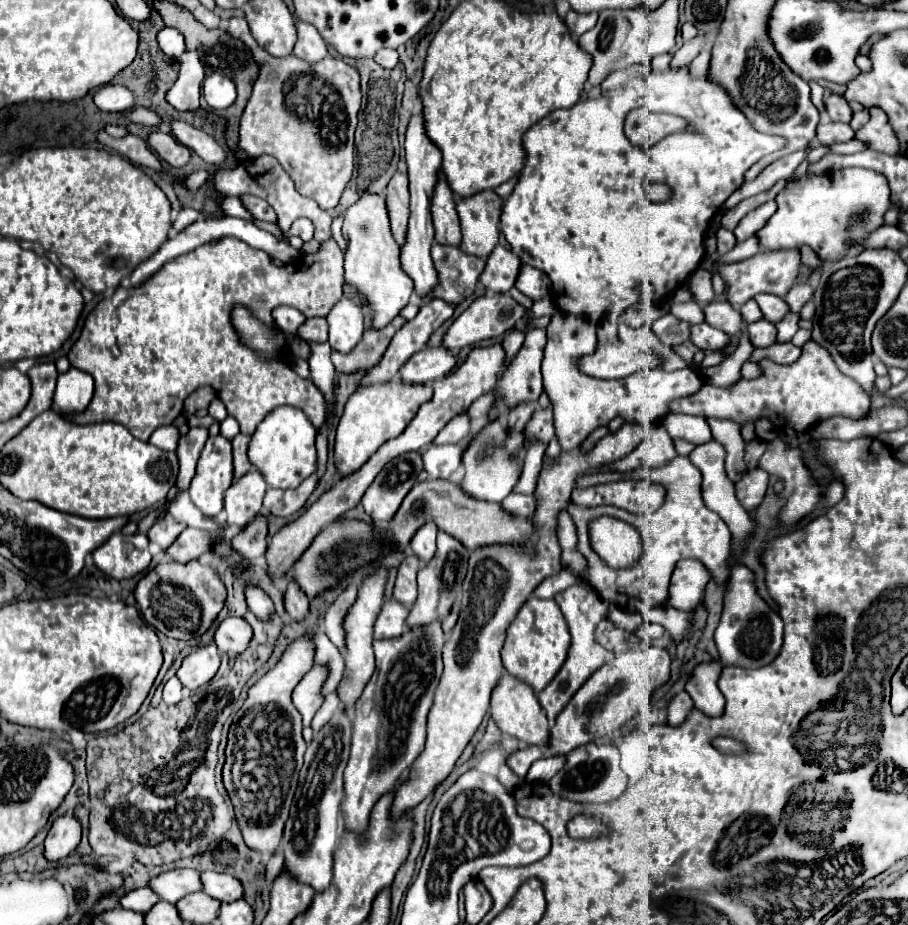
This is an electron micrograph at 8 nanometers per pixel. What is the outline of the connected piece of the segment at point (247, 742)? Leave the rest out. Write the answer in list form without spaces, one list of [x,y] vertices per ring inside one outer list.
[[[312,636],[296,638],[284,650],[278,664],[268,670],[248,690],[244,706],[236,712],[226,744],[226,762],[222,768],[224,788],[234,806],[234,818],[248,848],[272,856],[278,852],[284,824],[296,792],[296,776],[304,764],[306,742],[302,738],[302,716],[292,702],[296,684],[314,666]]]

